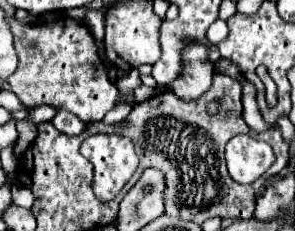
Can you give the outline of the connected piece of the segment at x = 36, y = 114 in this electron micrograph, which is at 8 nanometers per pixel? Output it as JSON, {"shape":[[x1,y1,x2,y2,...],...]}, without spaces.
{"shape":[[40,105,36,109,30,111,30,117,36,121,36,123,42,123,42,121,52,121,54,115,58,113,56,107,50,107,50,105]]}

